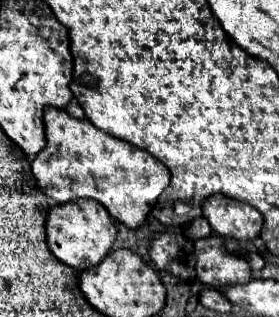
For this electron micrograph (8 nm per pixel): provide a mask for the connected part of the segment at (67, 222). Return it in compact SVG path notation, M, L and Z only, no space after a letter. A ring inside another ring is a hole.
M92 199L68 201L62 205L54 205L46 219L46 241L50 251L68 267L76 271L86 271L96 267L108 253L116 239L114 219L108 215L104 205Z

